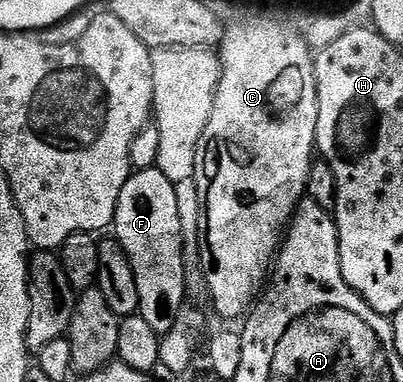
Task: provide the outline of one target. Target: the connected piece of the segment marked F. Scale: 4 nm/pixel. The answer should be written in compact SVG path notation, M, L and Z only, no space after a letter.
M155 168L131 174L126 188L122 188L122 196L118 196L114 237L134 268L134 280L138 280L139 317L144 318L156 334L169 334L186 310L184 245L182 220L178 220L176 183L166 180Z

